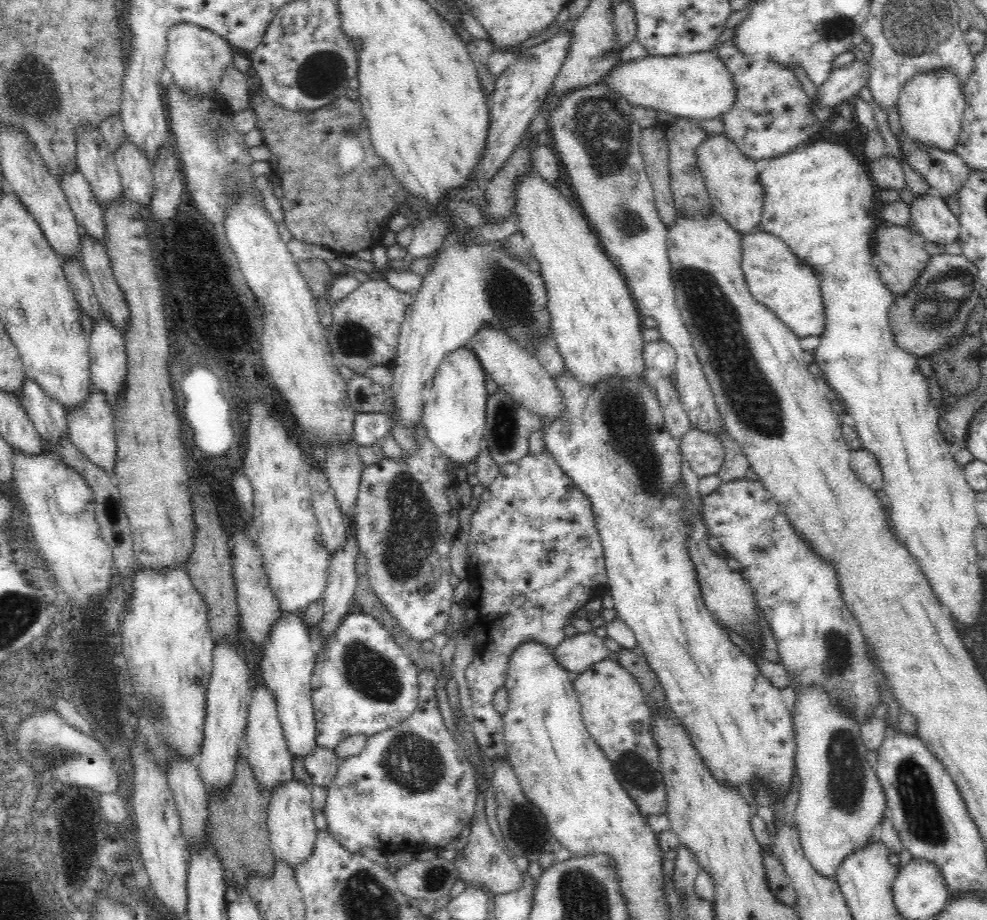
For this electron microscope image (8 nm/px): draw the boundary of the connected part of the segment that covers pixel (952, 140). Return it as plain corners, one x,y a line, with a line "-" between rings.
954,69
916,73
902,86
897,100
902,131
920,145
954,151
961,131
966,99

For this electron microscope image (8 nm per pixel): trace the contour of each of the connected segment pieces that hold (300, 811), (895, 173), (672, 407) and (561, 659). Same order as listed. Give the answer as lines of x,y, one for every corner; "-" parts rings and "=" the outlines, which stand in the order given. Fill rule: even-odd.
293,779
281,783
281,786
270,792
269,797
266,822
273,856
288,866
300,866
300,862
306,862
312,856
318,834
314,823
315,808
312,806
311,785
307,786
=
886,154
878,160
869,160
867,168
873,184
880,186
880,188
892,188
900,192
902,188
907,186
902,163
900,163
898,157
895,158
890,154
=
669,376
654,377
652,383
663,412
665,427
676,440
681,439
692,428
689,416
680,402
677,387
674,387
=
591,631
566,637
552,653
564,670
581,673
608,657
608,650
603,638

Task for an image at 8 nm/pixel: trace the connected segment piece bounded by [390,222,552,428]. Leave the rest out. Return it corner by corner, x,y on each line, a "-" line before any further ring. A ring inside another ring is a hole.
452,222
444,242
433,253
434,260
430,272
423,276
422,284
401,324
396,358
391,363
394,376
390,397
394,401
396,413
400,413
398,423
408,427
415,428
415,424
422,418
423,401
420,390
424,388
426,382
433,381
440,361
453,350
464,347
482,326
491,326
503,332
532,355
536,346
552,338
550,329
552,317
548,311
548,294
541,272
532,272
529,264
525,264
517,256
513,258
507,248
500,246
500,242
494,242
496,248
490,252
484,252
486,248
483,244
469,244
471,242
467,240
469,230
470,227
467,228
463,223
459,226
458,222

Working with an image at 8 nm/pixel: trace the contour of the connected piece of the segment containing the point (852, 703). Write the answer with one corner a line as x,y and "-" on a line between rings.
743,477
742,479
733,480
732,482
722,482
714,492
704,496
702,504
704,506
704,520
702,520
702,522
705,524
707,531
718,538
728,556
742,563
740,572
744,580
751,586
755,604
761,608
765,619
772,629
773,637
777,644
780,659
779,663
784,666
788,674
790,674
790,678
792,678
790,688
800,690
800,688
810,686
810,684
819,686
827,694
827,697
831,698
832,703
836,703
836,707
842,708
842,711
844,711
846,715
852,715
852,719
856,719
856,721
860,723
860,726
866,723
870,718
873,718
874,709
881,703
880,696
882,696
882,689
880,689
880,686
882,684
880,684
880,671
878,671
878,667
872,663
872,659
870,659
870,655
868,655
868,645
857,620
843,601
833,564
830,564
827,560
824,560
820,555
816,554
811,549
811,546
794,530
788,517
780,511
778,503
776,503
776,500
774,500
774,497
768,490
764,488
764,485
759,479
750,481

